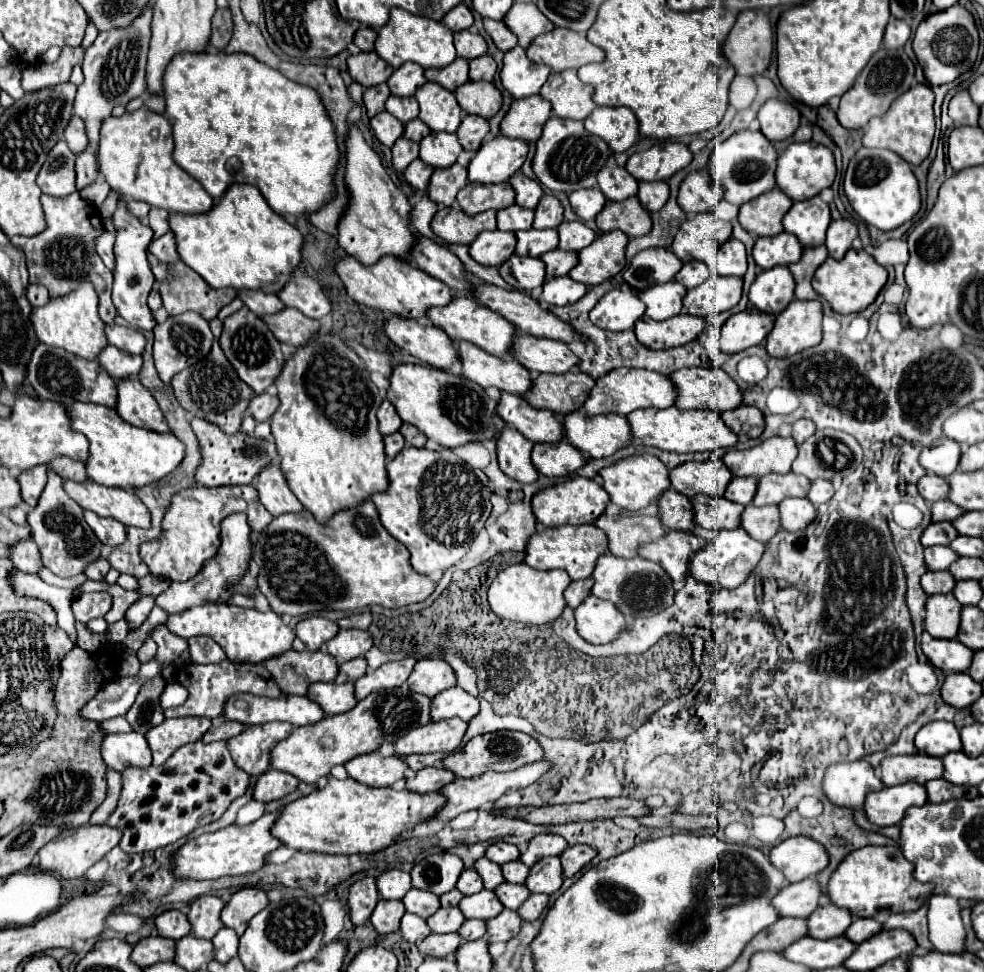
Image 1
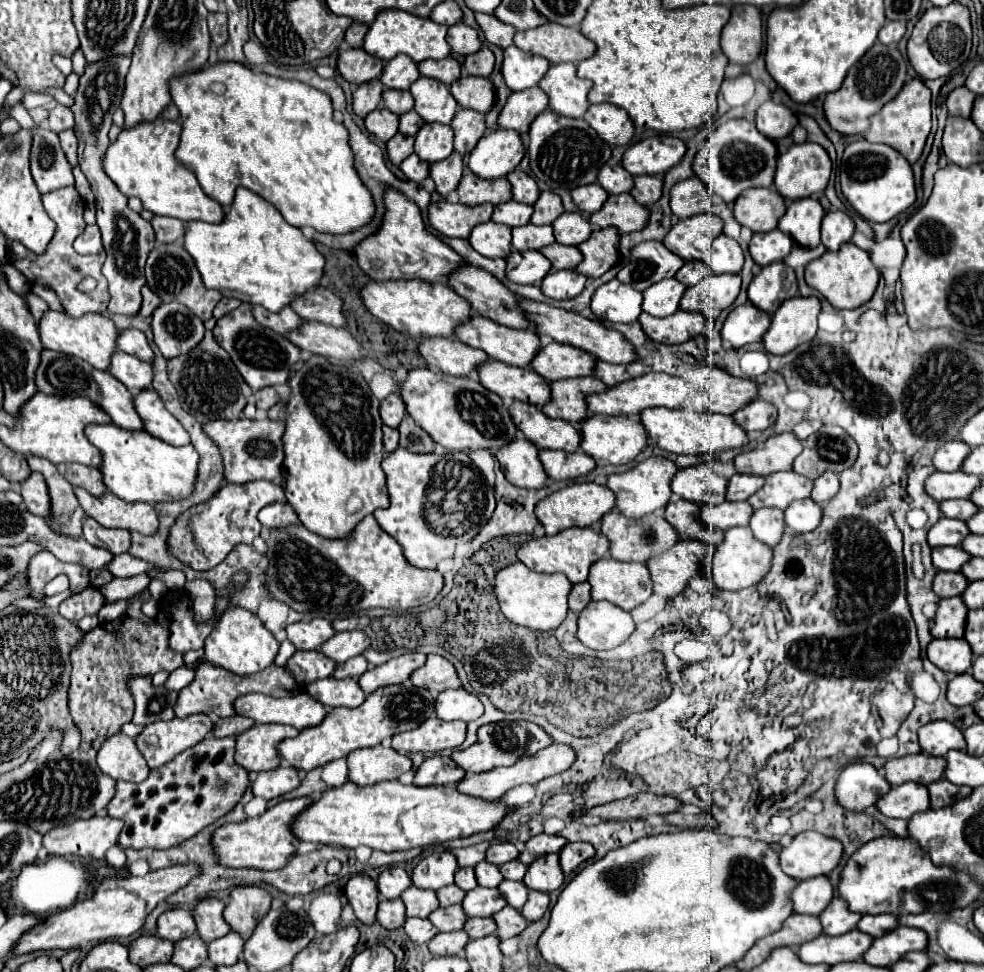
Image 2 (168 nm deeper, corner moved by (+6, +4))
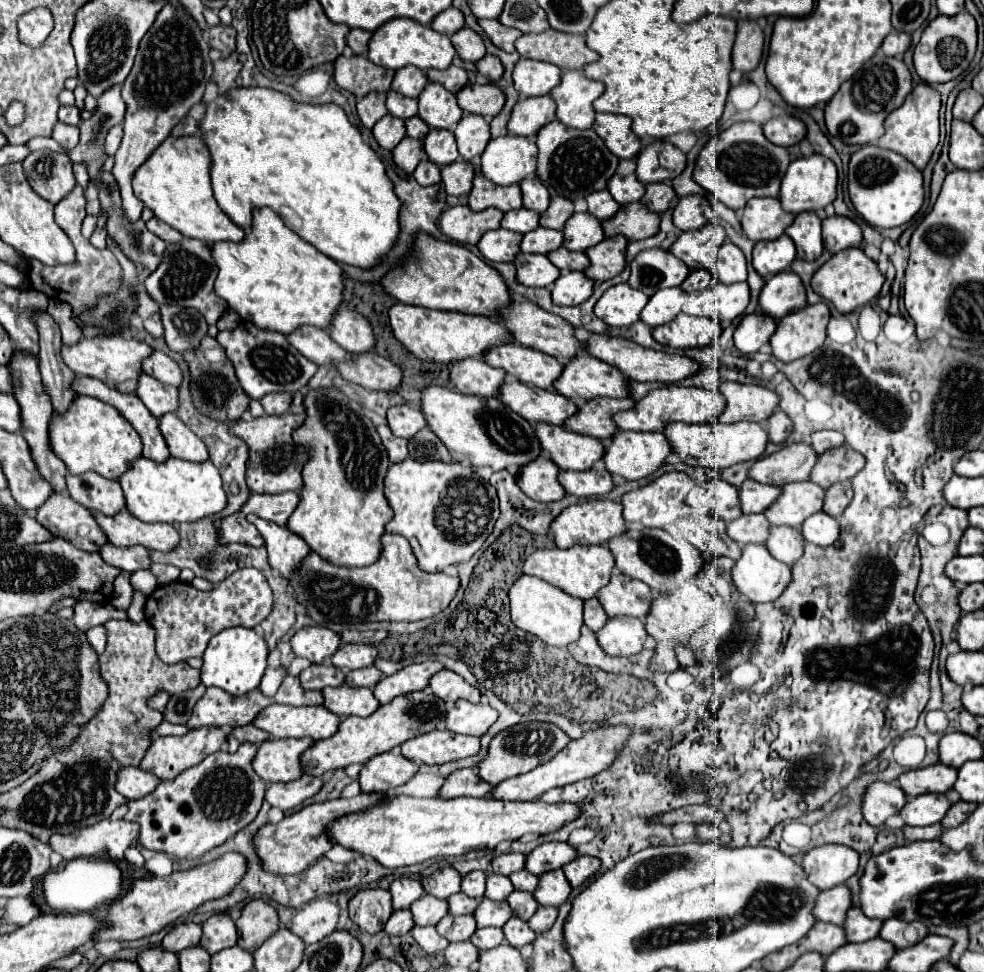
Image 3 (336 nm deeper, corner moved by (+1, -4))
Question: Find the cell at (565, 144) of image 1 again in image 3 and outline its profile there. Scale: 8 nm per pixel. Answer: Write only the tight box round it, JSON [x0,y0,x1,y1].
[536,120,618,200]

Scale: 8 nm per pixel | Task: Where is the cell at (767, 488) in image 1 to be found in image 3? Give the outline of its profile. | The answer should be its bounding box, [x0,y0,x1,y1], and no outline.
[764,482,824,528]

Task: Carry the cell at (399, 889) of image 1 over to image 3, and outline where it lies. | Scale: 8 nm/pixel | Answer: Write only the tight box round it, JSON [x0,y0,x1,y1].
[390,876,424,910]

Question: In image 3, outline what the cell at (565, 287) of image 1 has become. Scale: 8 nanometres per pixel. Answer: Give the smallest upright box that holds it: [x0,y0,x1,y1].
[552,272,594,306]

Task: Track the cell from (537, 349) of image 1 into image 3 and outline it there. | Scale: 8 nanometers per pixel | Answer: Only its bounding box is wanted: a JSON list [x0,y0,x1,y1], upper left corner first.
[554,354,630,402]

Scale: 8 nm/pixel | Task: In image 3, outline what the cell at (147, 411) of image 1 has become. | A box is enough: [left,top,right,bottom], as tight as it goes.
[160,414,208,462]

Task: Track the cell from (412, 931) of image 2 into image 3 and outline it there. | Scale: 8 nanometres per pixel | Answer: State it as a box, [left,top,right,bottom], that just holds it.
[412,926,450,954]

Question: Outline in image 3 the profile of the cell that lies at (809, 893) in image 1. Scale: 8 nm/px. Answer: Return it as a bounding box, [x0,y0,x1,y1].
[814,884,852,926]

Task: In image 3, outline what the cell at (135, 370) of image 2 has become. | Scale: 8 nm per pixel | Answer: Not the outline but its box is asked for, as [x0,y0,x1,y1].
[136,374,178,416]

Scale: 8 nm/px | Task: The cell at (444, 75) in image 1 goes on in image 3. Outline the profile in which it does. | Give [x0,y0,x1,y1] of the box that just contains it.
[426,66,468,94]

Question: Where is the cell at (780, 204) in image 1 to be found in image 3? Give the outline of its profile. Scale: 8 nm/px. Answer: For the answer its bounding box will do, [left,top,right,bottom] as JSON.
[742,198,794,242]

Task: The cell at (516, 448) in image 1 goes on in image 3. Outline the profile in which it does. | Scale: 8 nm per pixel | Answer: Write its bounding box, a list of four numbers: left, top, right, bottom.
[518,456,566,502]

